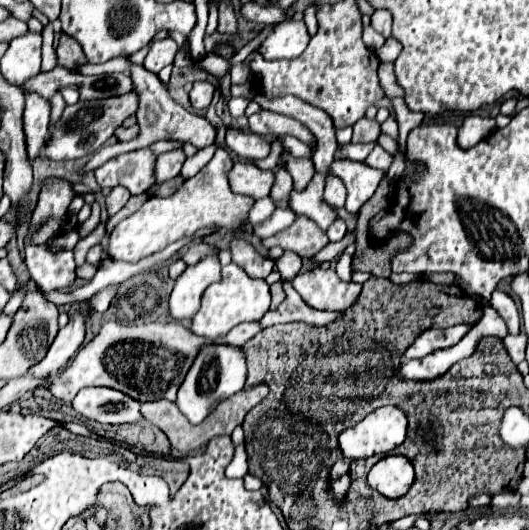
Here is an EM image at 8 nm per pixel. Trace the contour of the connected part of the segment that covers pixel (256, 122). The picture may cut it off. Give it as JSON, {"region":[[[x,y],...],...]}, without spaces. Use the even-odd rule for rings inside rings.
{"region":[[[260,111],[256,115],[250,115],[248,127],[250,127],[250,131],[254,131],[258,135],[268,135],[268,137],[270,135],[274,135],[274,137],[294,135],[308,145],[316,145],[316,137],[302,123],[296,123],[294,119],[276,115],[274,111]]]}

